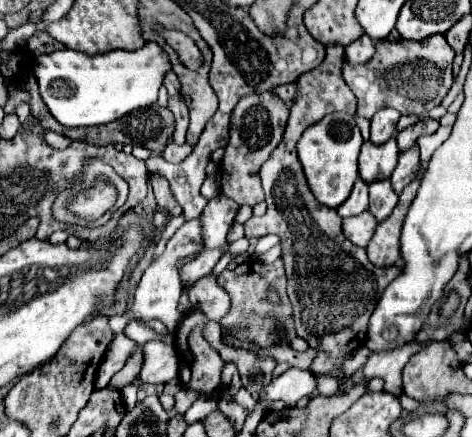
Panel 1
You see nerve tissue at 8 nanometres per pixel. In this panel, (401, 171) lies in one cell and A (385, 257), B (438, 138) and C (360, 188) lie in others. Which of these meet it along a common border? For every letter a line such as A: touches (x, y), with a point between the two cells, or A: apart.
A: touches (406, 185)
B: touches (419, 151)
C: apart

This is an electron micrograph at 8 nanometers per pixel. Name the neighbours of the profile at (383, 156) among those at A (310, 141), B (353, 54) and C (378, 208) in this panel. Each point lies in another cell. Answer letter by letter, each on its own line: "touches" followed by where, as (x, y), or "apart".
A: touches (357, 159)
B: apart
C: touches (378, 179)

